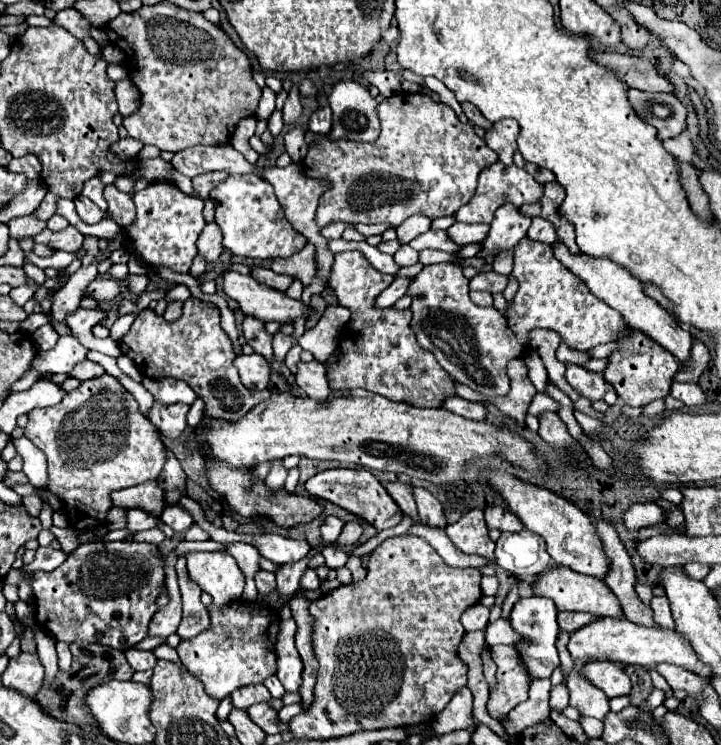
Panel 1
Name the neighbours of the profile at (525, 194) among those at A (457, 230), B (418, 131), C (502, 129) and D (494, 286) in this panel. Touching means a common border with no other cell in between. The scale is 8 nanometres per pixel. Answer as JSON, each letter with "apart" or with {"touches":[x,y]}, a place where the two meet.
{"A":{"touches":[471,223]},"B":{"touches":[476,186]},"C":{"touches":[504,163]},"D":"apart"}

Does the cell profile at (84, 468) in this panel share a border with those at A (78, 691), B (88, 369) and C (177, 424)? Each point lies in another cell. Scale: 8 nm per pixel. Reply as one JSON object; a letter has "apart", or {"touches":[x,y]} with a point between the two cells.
{"A":"apart","B":{"touches":[94,378]},"C":{"touches":[154,426]}}

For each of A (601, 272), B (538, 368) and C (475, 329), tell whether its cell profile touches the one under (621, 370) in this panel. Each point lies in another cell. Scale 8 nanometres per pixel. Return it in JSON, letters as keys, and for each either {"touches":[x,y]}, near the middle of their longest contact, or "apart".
{"A":{"touches":[660,345]},"B":"apart","C":{"touches":[625,336]}}

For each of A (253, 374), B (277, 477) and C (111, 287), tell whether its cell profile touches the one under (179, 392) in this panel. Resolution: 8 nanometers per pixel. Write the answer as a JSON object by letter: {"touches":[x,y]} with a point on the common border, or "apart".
{"A":"apart","B":"apart","C":"apart"}

